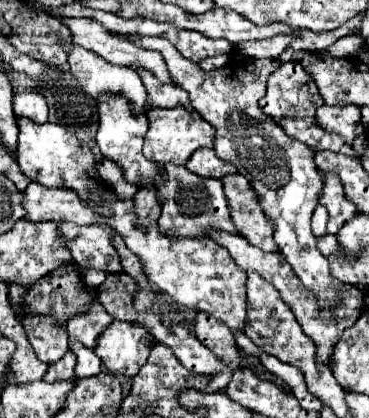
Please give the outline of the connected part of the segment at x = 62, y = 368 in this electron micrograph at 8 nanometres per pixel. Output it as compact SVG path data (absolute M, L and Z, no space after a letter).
M66 352L64 358L60 358L56 364L48 366L48 372L44 376L46 382L58 382L58 380L76 380L74 376L76 356L72 352Z

